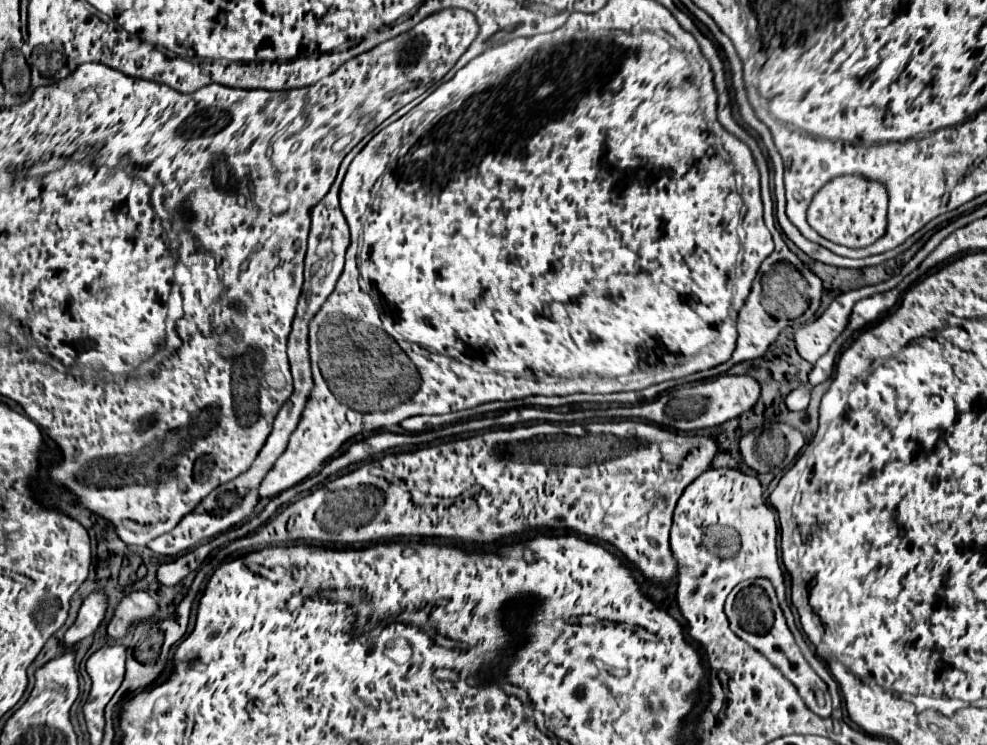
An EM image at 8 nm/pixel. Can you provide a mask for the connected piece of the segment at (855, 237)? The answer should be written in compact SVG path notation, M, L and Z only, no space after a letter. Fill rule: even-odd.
M857 175L835 177L811 201L807 211L809 225L825 239L845 247L867 247L885 233L887 225L887 191L881 183Z

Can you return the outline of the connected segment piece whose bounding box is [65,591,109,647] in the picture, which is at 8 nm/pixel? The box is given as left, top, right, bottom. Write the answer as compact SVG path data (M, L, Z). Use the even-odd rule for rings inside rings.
M93 591L81 605L77 621L65 633L65 647L73 647L81 639L93 635L101 621L105 619L105 611L109 605L109 597L103 591Z

